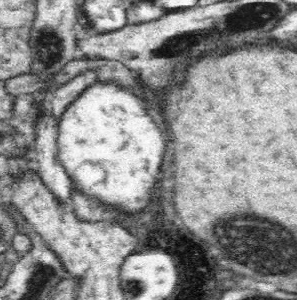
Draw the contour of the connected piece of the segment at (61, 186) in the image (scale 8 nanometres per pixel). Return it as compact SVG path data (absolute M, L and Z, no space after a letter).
M45 112L37 121L33 159L41 181L51 190L60 203L70 203L73 197L73 182L58 158L58 136L56 121Z

